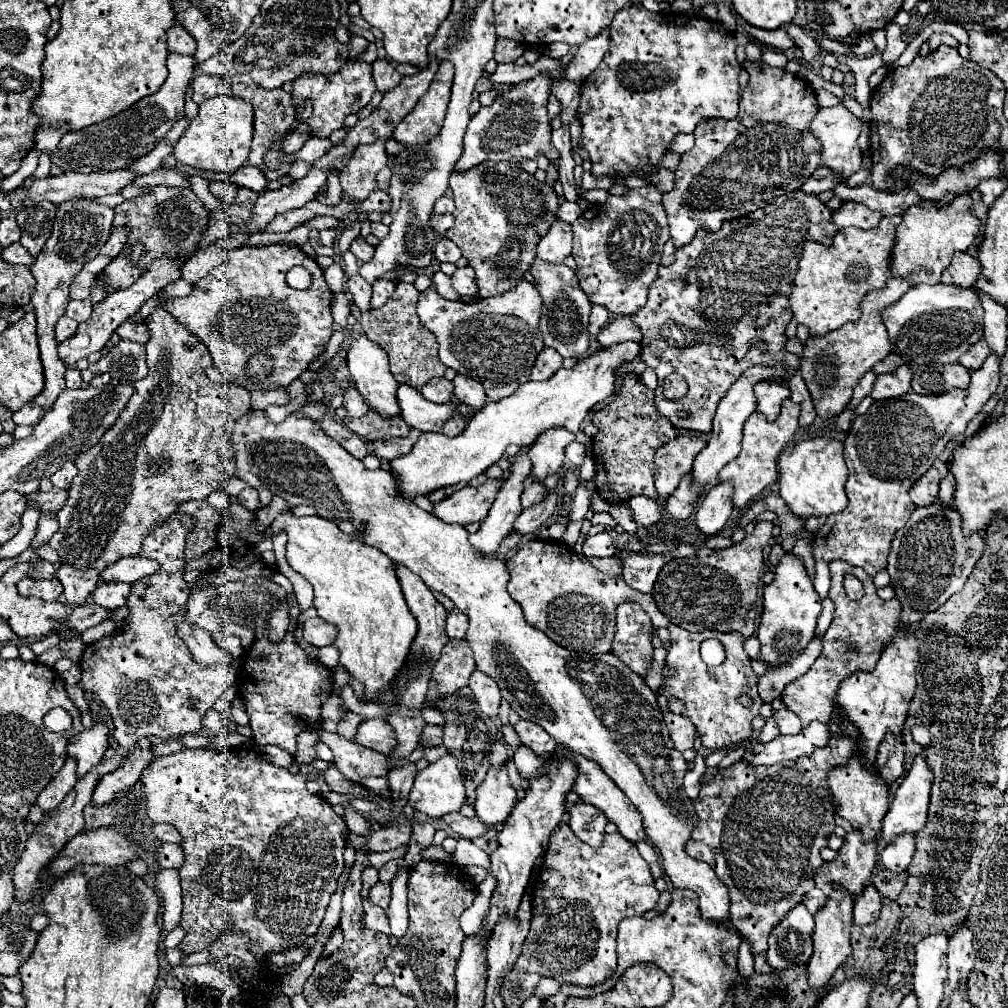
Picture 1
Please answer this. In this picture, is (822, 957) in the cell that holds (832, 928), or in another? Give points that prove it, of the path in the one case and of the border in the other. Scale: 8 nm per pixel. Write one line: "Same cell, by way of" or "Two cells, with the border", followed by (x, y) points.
Same cell, by way of (828, 944)

